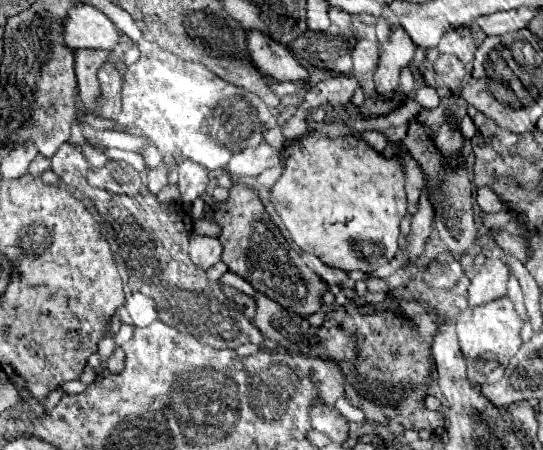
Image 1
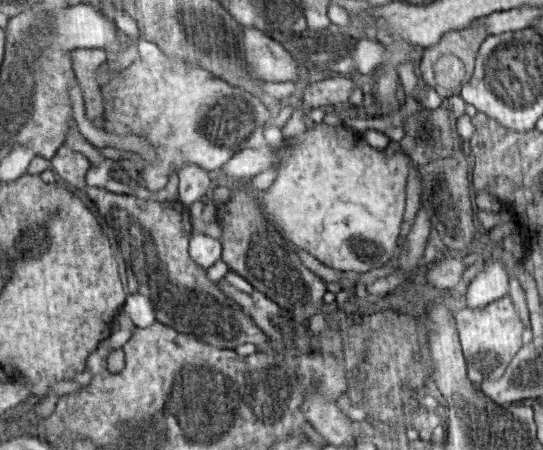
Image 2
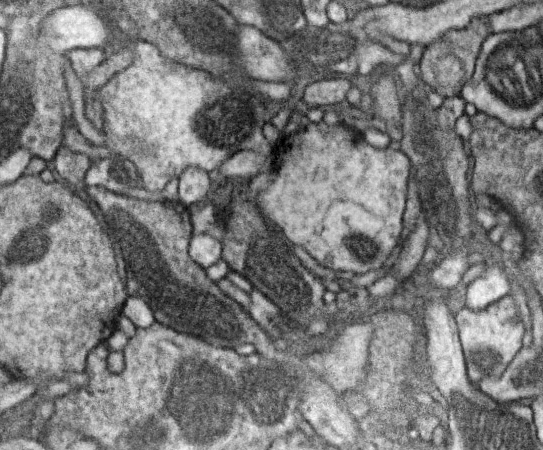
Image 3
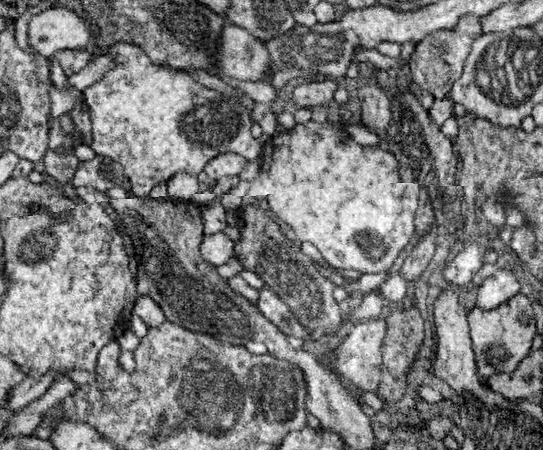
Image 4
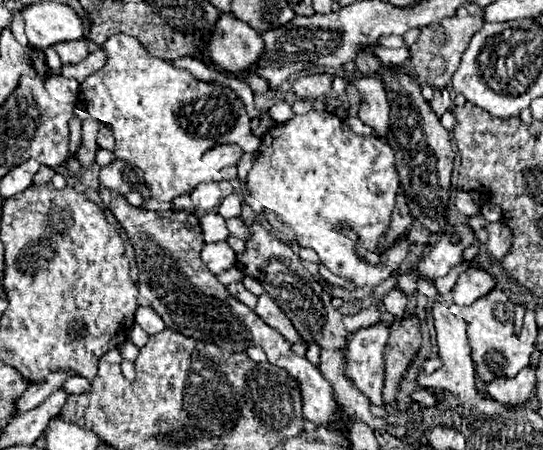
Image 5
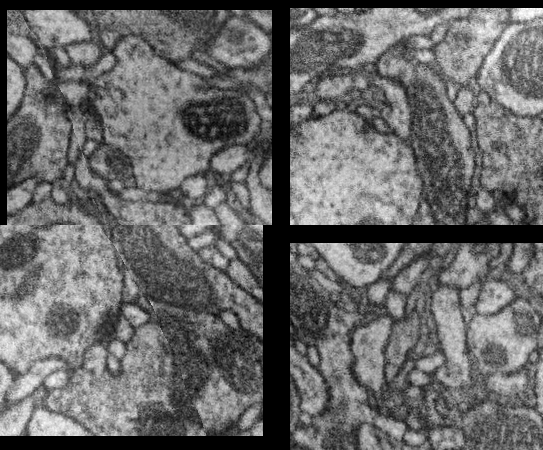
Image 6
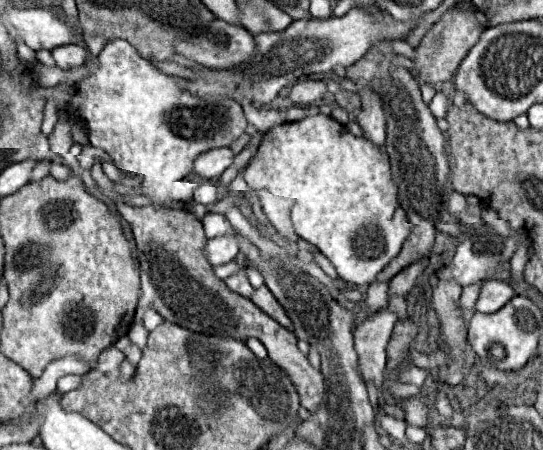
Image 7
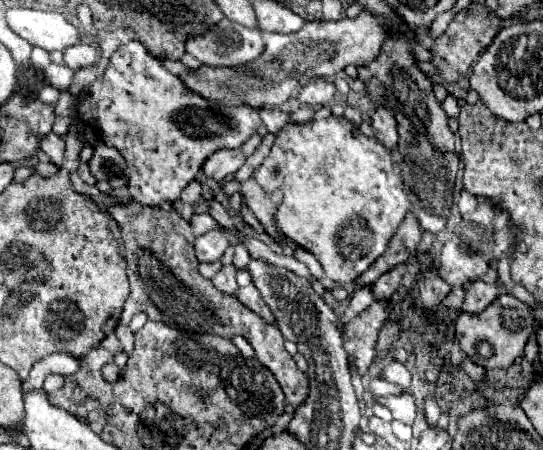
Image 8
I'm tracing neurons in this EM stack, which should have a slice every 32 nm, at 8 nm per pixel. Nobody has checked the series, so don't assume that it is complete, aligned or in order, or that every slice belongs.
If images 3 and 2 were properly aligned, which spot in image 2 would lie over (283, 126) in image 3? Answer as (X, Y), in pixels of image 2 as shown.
(283, 126)

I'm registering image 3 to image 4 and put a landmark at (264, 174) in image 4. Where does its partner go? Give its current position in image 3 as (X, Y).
(275, 173)

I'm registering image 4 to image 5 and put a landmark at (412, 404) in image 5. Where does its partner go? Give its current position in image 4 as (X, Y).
(411, 397)

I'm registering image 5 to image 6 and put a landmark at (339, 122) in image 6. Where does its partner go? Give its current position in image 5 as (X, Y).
(315, 122)

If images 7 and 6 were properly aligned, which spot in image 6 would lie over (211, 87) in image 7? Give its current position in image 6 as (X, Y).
(224, 83)

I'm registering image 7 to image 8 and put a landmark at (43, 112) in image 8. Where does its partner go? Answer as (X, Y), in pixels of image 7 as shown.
(30, 111)

